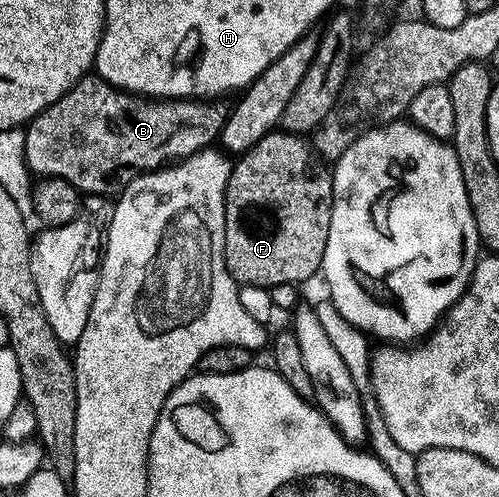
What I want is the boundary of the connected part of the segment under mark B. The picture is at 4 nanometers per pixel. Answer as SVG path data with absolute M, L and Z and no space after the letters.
M88 75L72 91L68 91L68 95L30 122L25 130L26 165L35 178L66 180L82 195L109 198L146 173L155 173L211 148L221 138L226 120L230 118L231 106L222 104L226 103L218 99L207 103L202 99L160 101L135 97L132 93L112 87L97 75Z

